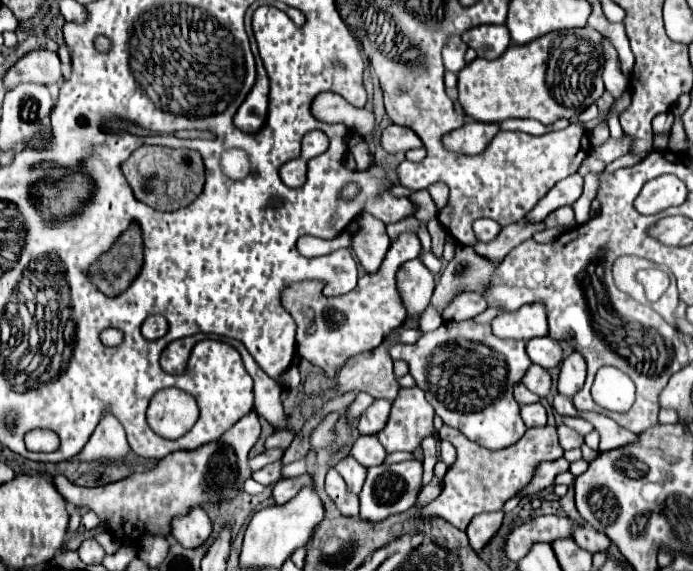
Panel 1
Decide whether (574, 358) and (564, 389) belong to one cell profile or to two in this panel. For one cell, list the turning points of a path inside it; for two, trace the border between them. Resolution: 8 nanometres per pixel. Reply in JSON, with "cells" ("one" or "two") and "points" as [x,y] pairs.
{"cells":"one","points":[[568,366]]}

